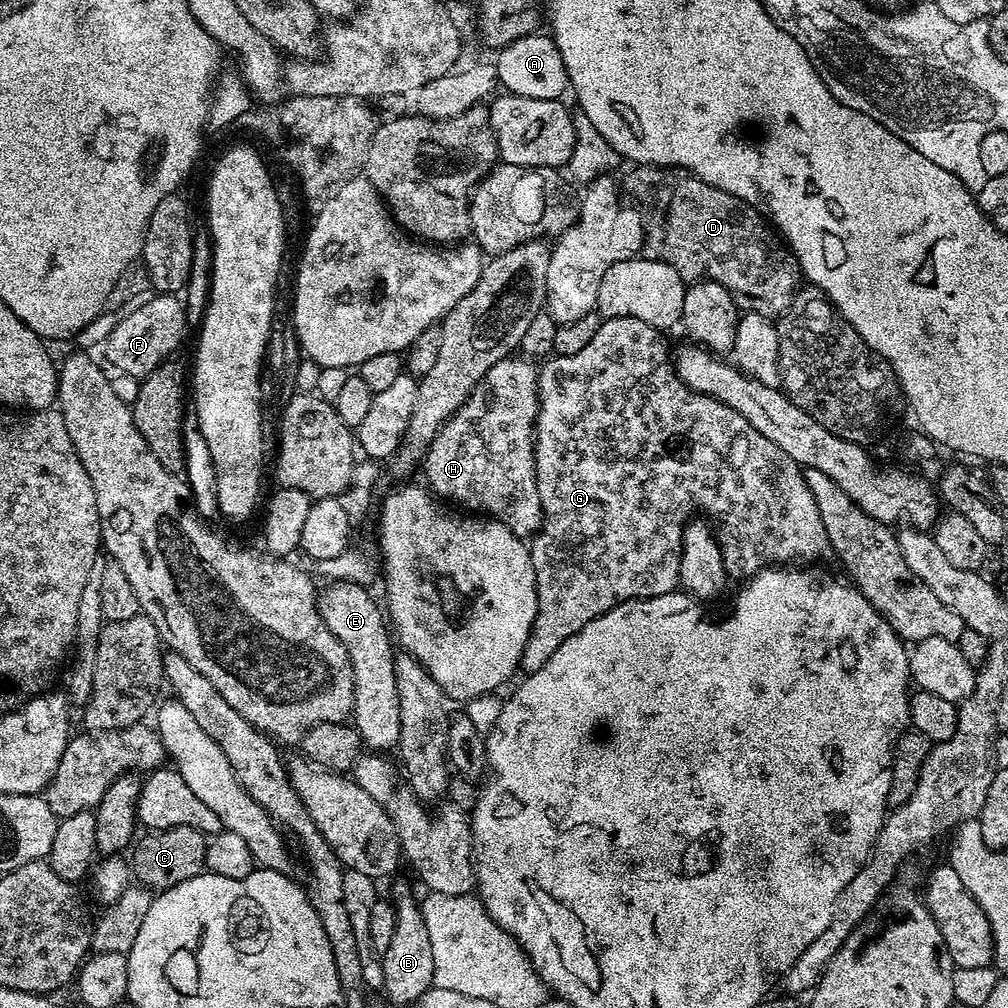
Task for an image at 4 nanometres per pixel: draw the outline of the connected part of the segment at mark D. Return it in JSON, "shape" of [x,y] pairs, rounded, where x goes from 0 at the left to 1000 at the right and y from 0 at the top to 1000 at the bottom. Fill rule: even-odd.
{"shape":[[[689,177],[675,179],[663,198],[663,219],[659,222],[659,252],[657,258],[667,264],[680,280],[699,276],[720,284],[731,306],[763,315],[773,315],[781,310],[796,282],[794,263],[776,241],[775,235],[764,225],[763,219],[736,196],[712,188],[710,183],[701,183]]]}

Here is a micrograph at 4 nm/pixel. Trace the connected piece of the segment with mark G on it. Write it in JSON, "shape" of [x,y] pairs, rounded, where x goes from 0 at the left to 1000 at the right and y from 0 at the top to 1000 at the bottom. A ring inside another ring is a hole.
{"shape":[[[609,314],[596,320],[593,331],[589,331],[586,339],[577,347],[573,347],[573,351],[549,352],[535,362],[536,410],[532,412],[532,477],[540,507],[540,518],[536,521],[536,527],[526,536],[534,605],[530,621],[526,625],[526,633],[522,635],[522,645],[518,645],[516,654],[516,663],[521,668],[538,665],[538,661],[542,661],[544,654],[550,650],[550,645],[554,645],[554,641],[558,641],[558,637],[562,637],[565,629],[573,629],[573,625],[577,625],[581,617],[601,609],[601,605],[622,595],[640,595],[672,586],[675,578],[675,548],[679,544],[679,525],[688,513],[694,510],[689,508],[698,506],[703,508],[700,509],[703,513],[710,512],[710,536],[716,546],[718,563],[726,573],[745,573],[766,559],[785,558],[790,562],[798,562],[801,561],[801,556],[822,551],[819,522],[815,518],[815,510],[812,510],[808,492],[800,482],[795,462],[778,450],[768,438],[758,435],[731,407],[725,406],[706,393],[690,389],[676,378],[671,371],[665,349],[663,353],[663,341],[658,335],[657,329],[641,318],[634,318],[629,314]]]}

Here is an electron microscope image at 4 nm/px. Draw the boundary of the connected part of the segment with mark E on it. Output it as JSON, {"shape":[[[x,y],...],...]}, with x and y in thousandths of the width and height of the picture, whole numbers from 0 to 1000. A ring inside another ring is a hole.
{"shape":[[[329,577],[324,581],[326,583],[322,587],[320,584],[315,591],[317,608],[323,617],[323,621],[327,621],[327,629],[331,629],[331,633],[335,633],[335,637],[339,637],[339,641],[343,641],[343,649],[347,649],[347,661],[351,665],[351,700],[349,701],[351,720],[357,725],[358,735],[364,741],[365,738],[369,741],[366,743],[392,743],[397,736],[397,697],[395,696],[395,681],[393,680],[393,666],[391,665],[391,657],[393,656],[391,635],[387,630],[382,608],[379,606],[378,600],[376,603],[369,596],[369,591],[364,587],[364,582],[340,577]]]}

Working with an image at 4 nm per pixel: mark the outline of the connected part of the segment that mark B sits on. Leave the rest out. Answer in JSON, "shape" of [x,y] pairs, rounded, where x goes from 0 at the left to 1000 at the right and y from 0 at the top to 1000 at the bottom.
{"shape":[[[401,877],[389,881],[388,892],[393,903],[391,932],[379,945],[381,957],[380,987],[383,986],[393,996],[412,997],[413,992],[431,976],[431,942],[427,942],[427,927],[423,924],[423,911],[419,911],[417,893],[409,890],[409,885]]]}

